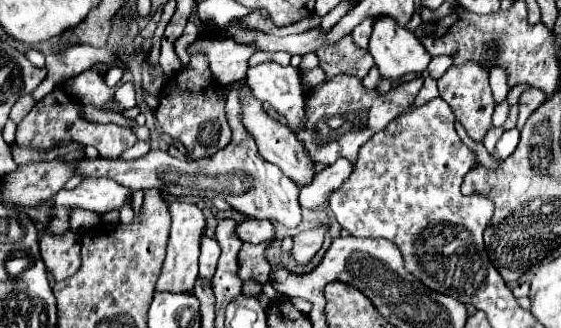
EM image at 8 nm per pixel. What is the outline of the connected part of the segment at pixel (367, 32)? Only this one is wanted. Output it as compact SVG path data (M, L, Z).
M367 17L367 19L365 19L365 21L361 21L361 23L355 27L355 31L351 33L353 41L355 41L359 47L363 47L363 49L367 49L367 47L369 47L369 37L371 37L373 21L375 21L375 17Z

